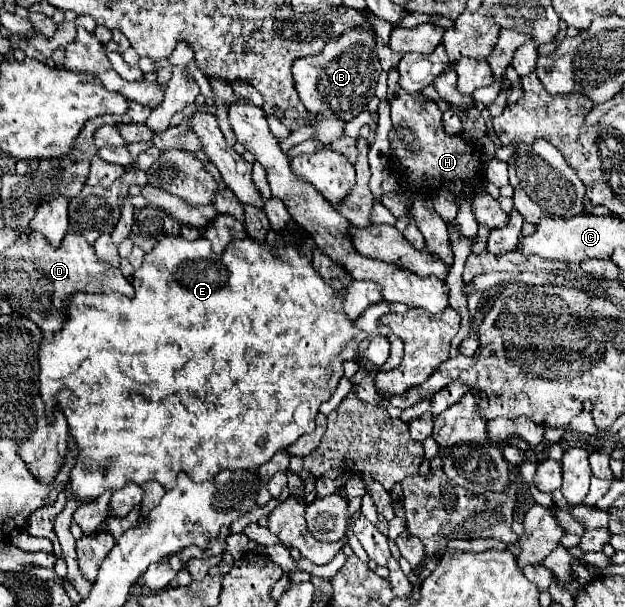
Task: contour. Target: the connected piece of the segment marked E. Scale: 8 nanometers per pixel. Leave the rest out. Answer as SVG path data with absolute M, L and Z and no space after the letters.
M289 221L289 225L287 225L285 229L273 229L273 227L271 227L271 229L267 231L263 243L259 243L259 241L255 241L253 237L247 235L245 239L231 241L231 243L225 247L225 251L223 251L221 255L215 255L215 257L209 257L209 241L207 241L207 239L187 241L187 239L181 237L181 235L179 235L179 237L165 237L163 241L159 241L159 243L155 245L153 251L145 253L141 269L137 269L137 271L133 273L135 295L133 295L131 299L127 299L127 297L123 297L123 295L107 295L107 293L75 293L75 295L71 297L69 309L67 309L67 321L63 323L63 329L57 331L57 333L53 333L53 335L51 335L51 341L43 339L43 343L41 343L41 353L39 353L39 379L41 379L41 397L43 397L43 403L45 403L45 409L47 409L47 411L53 409L53 405L55 405L55 401L57 401L57 403L61 405L65 417L67 417L71 435L77 439L79 455L77 455L77 461L75 461L75 467L73 467L73 473L71 473L71 481L69 481L69 485L71 485L69 489L73 491L75 497L79 497L79 499L97 499L97 497L99 497L103 491L107 491L107 489L109 489L109 491L117 491L117 489L125 487L129 481L135 481L137 485L143 485L143 483L149 481L149 479L159 481L165 489L173 489L179 471L189 473L189 477L191 477L193 481L201 483L201 481L211 481L221 469L231 469L231 471L233 471L233 469L257 469L259 465L267 463L279 449L289 447L293 441L297 441L297 437L301 437L301 435L305 435L305 433L311 433L311 431L315 429L315 417L317 417L317 413L319 413L321 403L327 401L327 399L333 395L333 391L337 389L337 383L339 383L339 379L343 377L343 361L347 361L347 359L359 355L359 345L361 345L361 341L365 341L365 339L369 341L365 355L367 355L367 359L369 359L373 365L383 365L383 363L387 361L387 357L389 357L389 341L387 341L387 337L365 337L365 333L355 327L355 321L349 321L349 317L345 317L345 313L341 313L341 297L345 295L345 289L343 289L341 293L333 293L333 289L329 289L329 285L325 285L325 281L321 281L317 269L313 269L313 263L311 263L309 253L301 253L301 249L297 249L297 241L301 241L299 237L303 237L303 235L309 237L309 233L307 233L305 229L301 229L295 221Z

